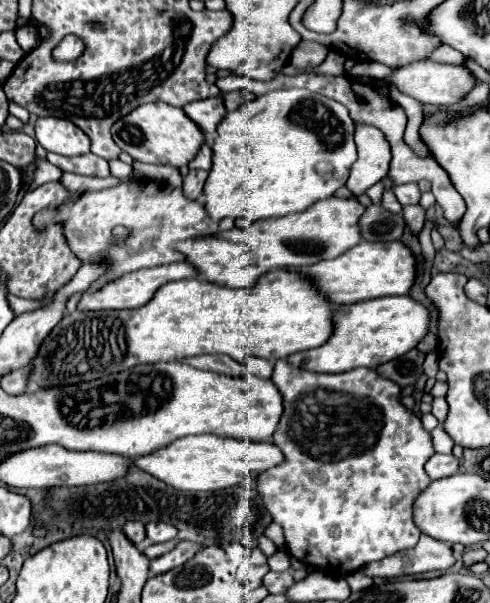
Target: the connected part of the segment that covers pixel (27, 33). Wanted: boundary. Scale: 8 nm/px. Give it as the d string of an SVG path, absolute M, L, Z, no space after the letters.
M24 25L22 29L16 29L16 39L18 39L20 47L22 47L26 53L32 51L34 47L38 47L38 43L40 43L38 29L32 27L32 25Z

